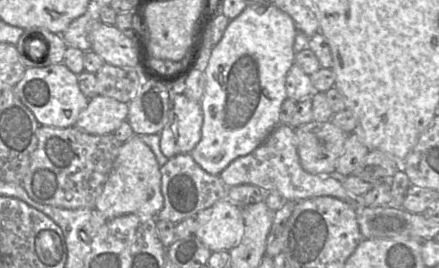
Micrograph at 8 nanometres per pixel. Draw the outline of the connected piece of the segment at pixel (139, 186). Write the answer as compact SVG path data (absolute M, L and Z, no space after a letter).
M134 134L120 147L108 179L96 200L95 208L107 220L124 214L138 214L156 218L163 205L160 165L151 148L137 134Z

